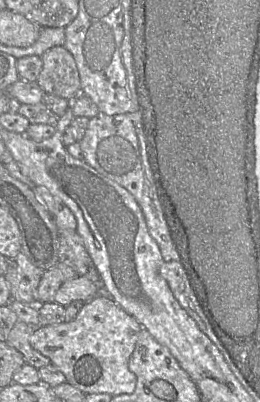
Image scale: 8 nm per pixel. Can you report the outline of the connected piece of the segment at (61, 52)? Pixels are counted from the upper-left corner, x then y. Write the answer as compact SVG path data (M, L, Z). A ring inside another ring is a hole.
M64 46L49 48L41 56L42 69L37 78L37 84L45 94L54 95L73 101L81 94L80 76L73 55Z

